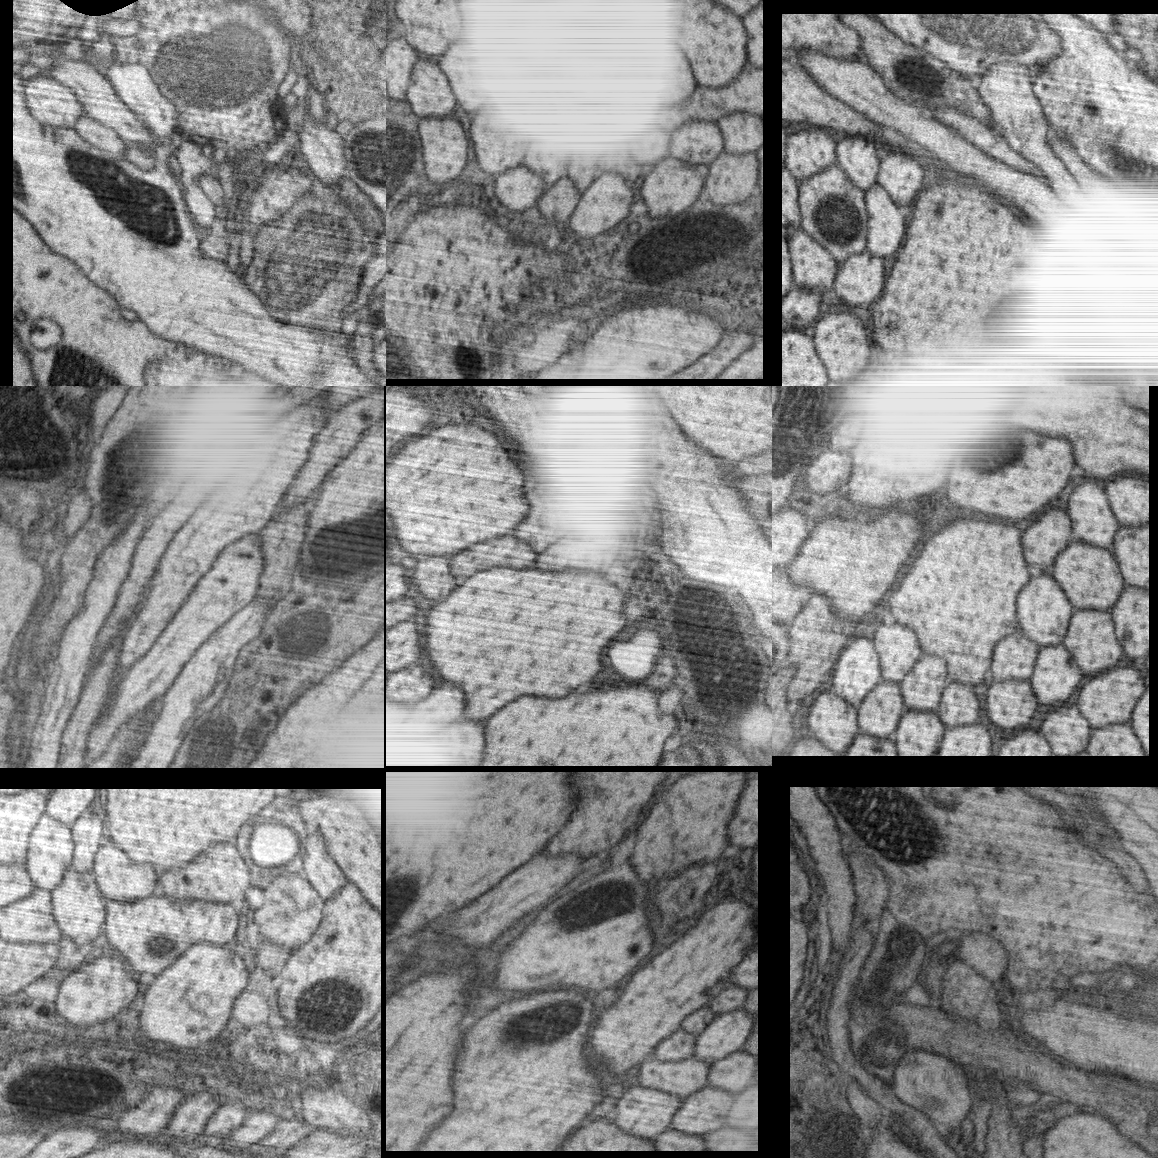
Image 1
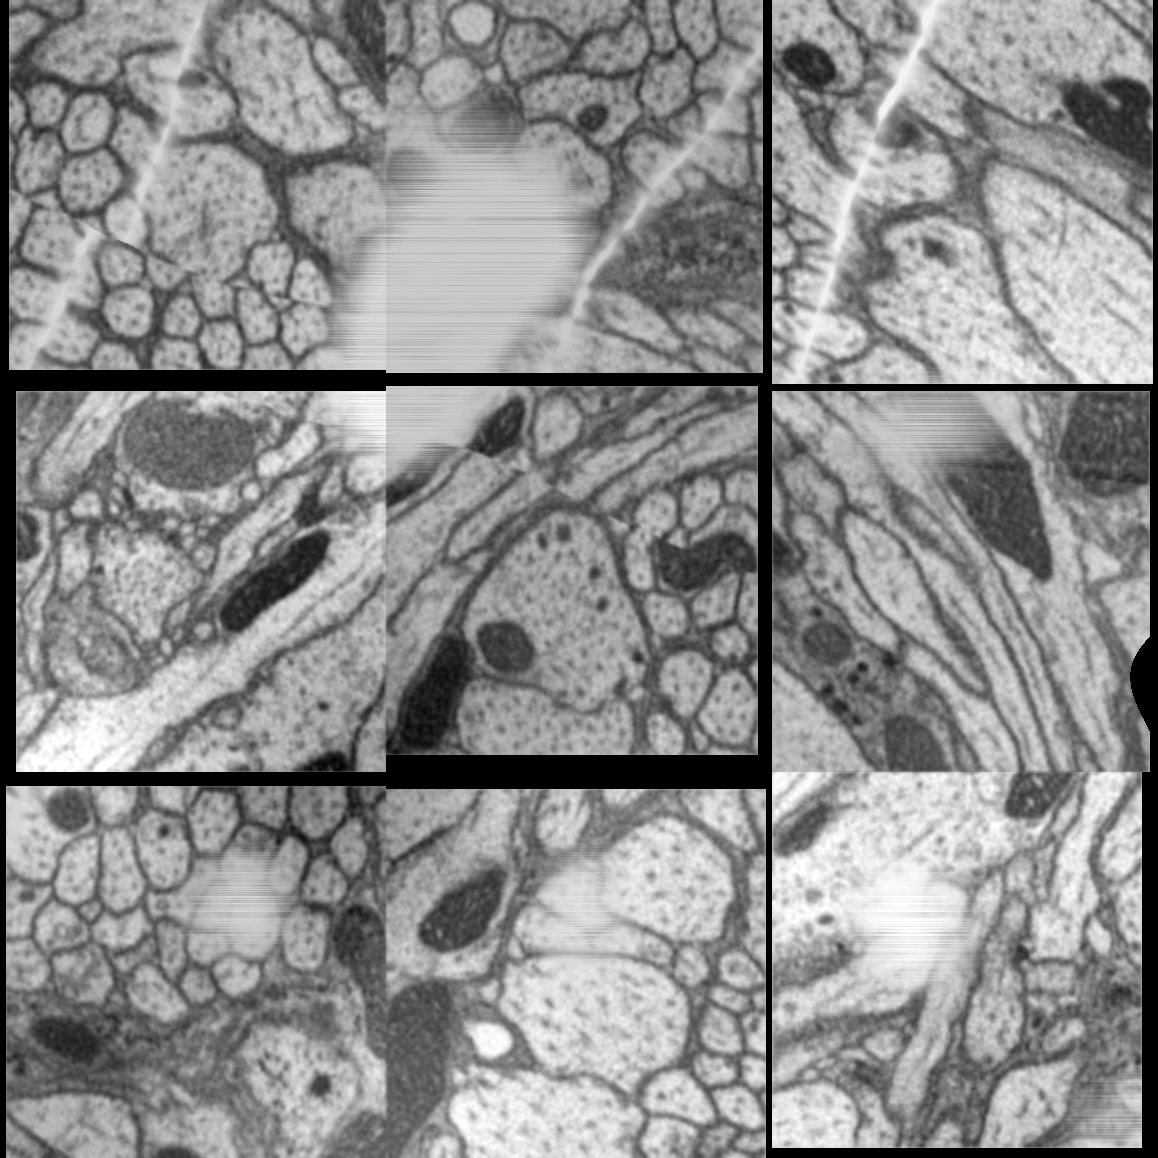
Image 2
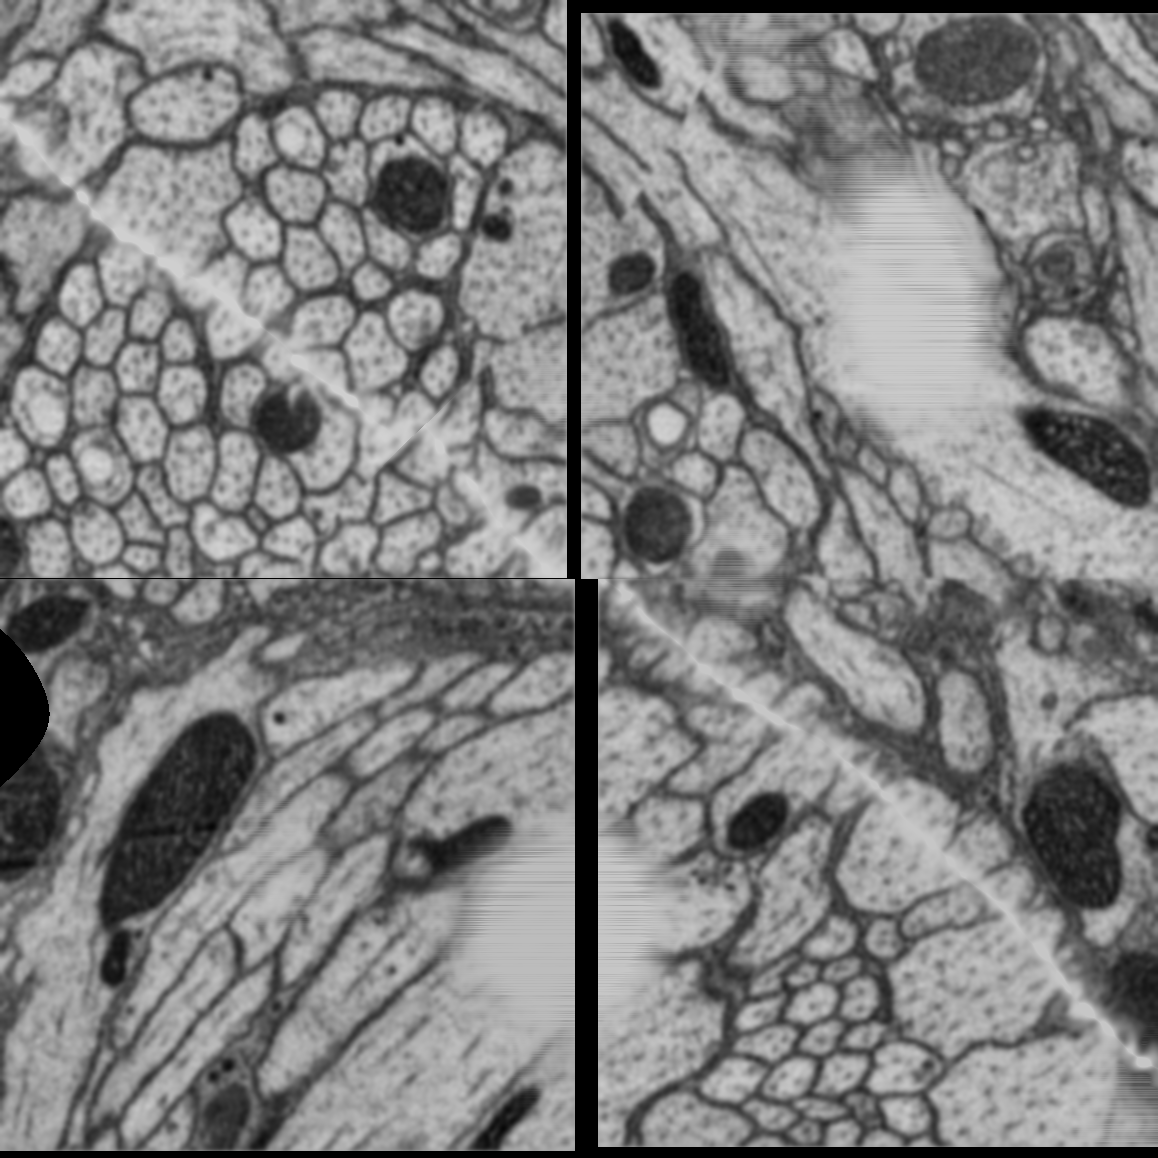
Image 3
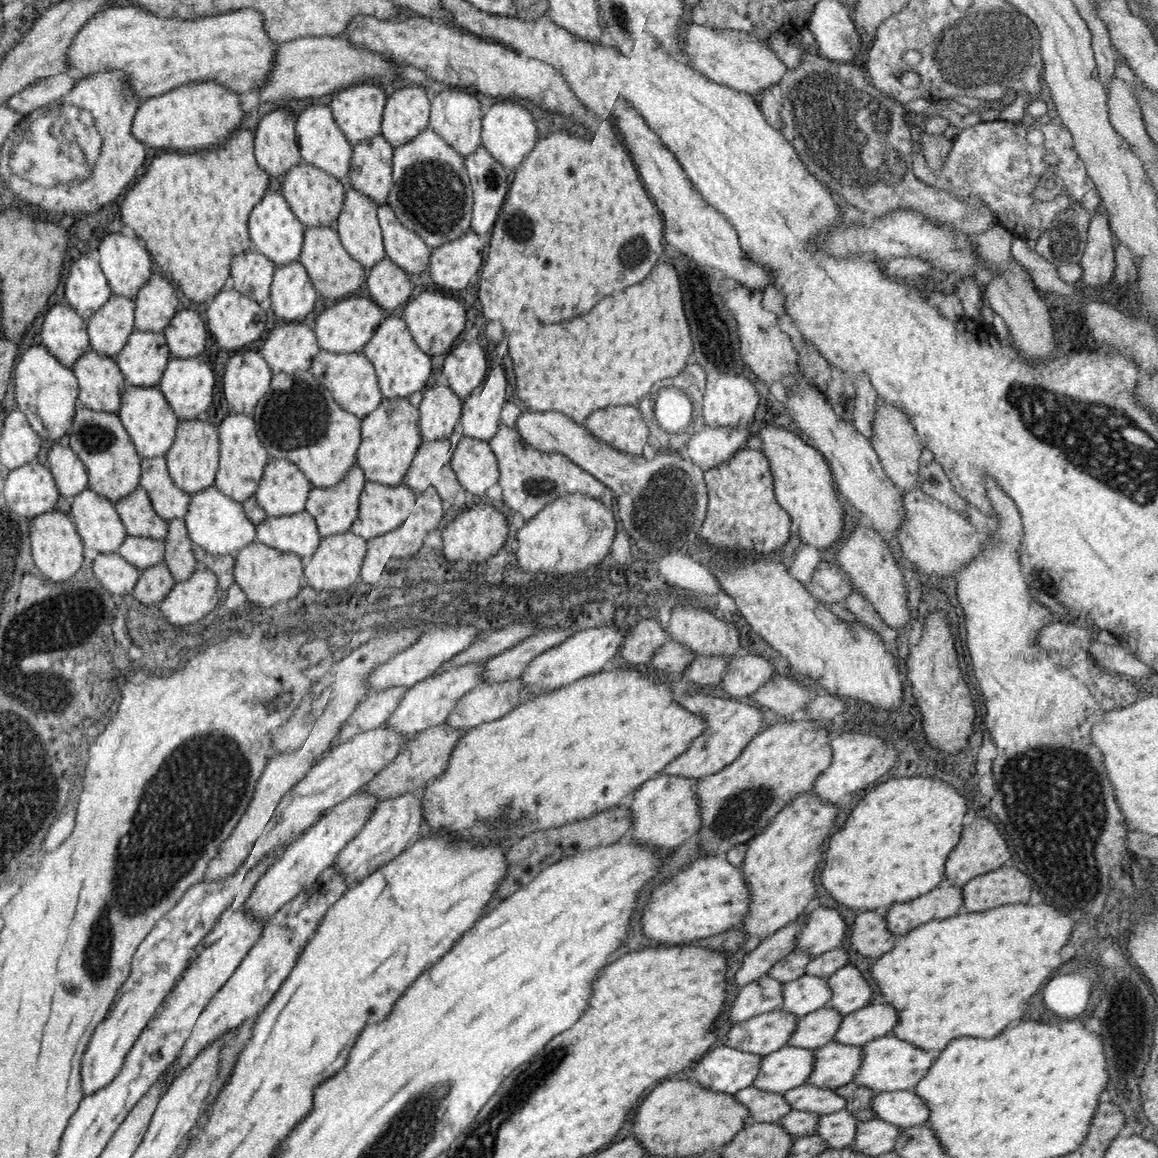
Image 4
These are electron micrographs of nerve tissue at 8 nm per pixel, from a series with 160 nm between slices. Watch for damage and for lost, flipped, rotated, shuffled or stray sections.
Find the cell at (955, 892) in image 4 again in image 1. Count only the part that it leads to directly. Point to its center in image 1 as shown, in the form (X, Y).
(503, 552)

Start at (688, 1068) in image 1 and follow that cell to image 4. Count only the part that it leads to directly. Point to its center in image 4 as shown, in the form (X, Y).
(761, 1035)

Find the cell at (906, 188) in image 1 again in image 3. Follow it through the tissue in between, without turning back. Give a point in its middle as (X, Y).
(482, 137)

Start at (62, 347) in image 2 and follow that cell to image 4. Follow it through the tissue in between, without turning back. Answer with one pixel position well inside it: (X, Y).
(291, 349)

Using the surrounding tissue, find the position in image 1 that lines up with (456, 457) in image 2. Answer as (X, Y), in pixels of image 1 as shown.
(1070, 115)

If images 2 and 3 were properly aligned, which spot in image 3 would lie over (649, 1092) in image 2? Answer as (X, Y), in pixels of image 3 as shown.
(909, 1072)

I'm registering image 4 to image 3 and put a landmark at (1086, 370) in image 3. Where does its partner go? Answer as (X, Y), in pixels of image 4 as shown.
(1089, 360)

